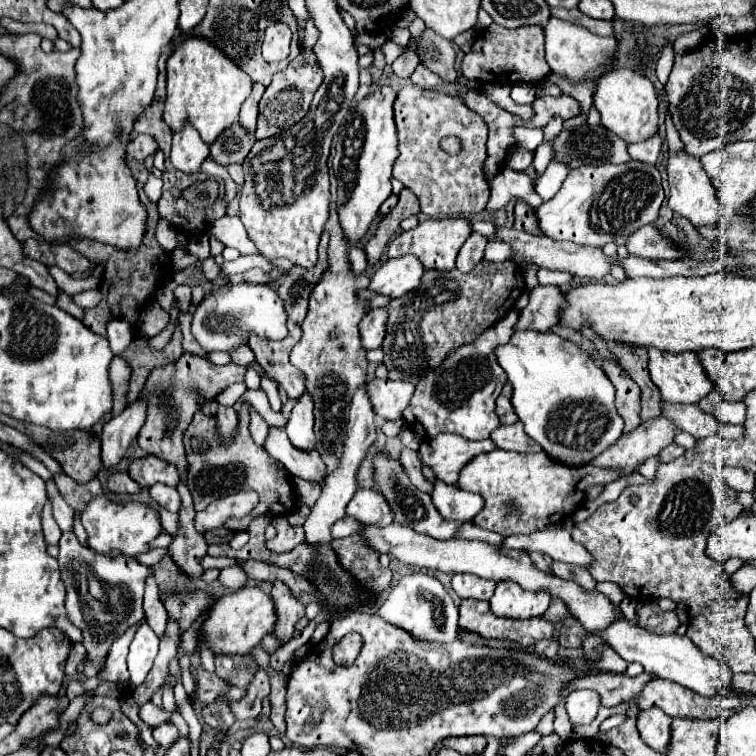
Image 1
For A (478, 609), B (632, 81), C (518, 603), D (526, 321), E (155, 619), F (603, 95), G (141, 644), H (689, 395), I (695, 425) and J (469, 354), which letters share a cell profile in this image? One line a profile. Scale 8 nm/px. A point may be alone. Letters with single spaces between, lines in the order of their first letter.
A
B F
C
D
E
G
H
I
J

